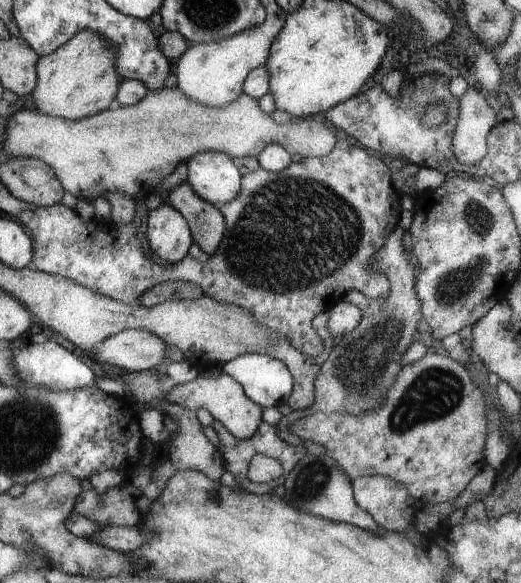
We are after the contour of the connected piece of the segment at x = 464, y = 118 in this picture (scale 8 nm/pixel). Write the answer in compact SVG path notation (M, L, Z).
M467 88L459 97L459 122L454 135L454 150L461 164L475 166L486 157L489 131L496 123L497 115L482 93Z

